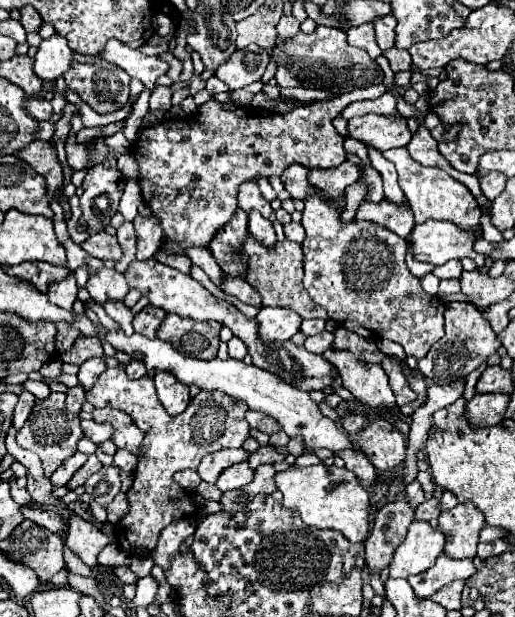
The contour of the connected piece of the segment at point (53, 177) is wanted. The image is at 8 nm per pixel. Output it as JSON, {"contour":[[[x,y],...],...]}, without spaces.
{"contour":[[[34,141],[28,145],[28,149],[22,149],[22,153],[16,153],[18,159],[26,161],[36,173],[40,173],[48,183],[48,193],[56,195],[58,189],[62,189],[64,175],[62,167],[56,157],[56,147],[48,141]]]}

